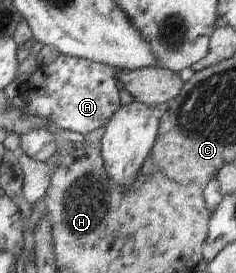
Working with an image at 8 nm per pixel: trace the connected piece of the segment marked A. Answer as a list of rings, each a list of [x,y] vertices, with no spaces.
[[[60,54],[52,63],[40,65],[26,81],[18,85],[19,96],[24,101],[24,106],[19,110],[29,116],[48,118],[58,132],[90,133],[98,127],[104,127],[121,108],[118,72],[120,70],[108,64]]]

